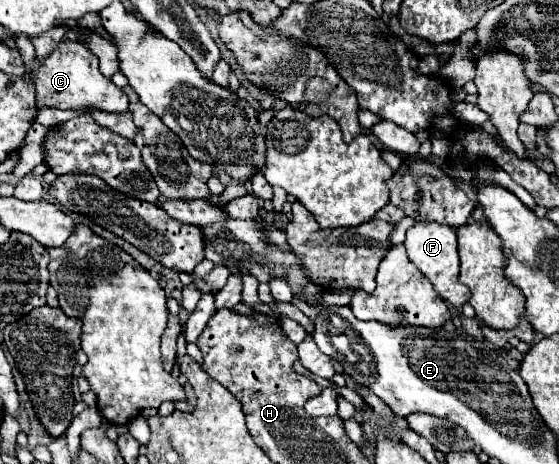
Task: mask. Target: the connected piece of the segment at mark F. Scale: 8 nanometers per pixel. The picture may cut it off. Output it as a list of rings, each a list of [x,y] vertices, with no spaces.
[[[416,222],[408,232],[406,232],[406,242],[408,258],[416,264],[416,268],[430,280],[434,290],[438,292],[440,298],[448,300],[456,308],[460,308],[464,302],[470,298],[468,286],[460,284],[458,280],[458,252],[456,252],[456,230],[444,224],[434,224],[434,222]]]

